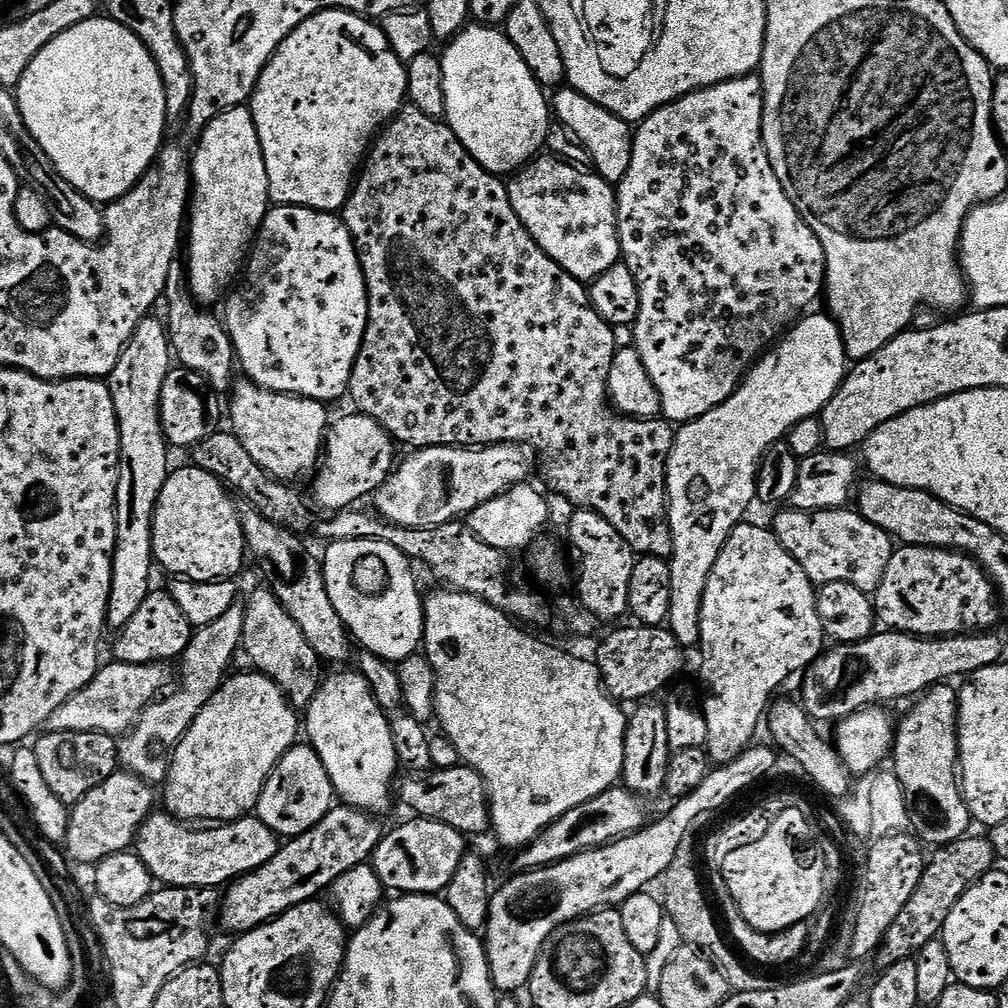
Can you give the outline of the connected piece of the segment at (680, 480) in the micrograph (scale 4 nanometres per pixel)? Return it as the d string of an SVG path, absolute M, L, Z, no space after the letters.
M805 315L797 319L775 347L753 364L744 383L738 385L736 392L730 394L722 406L714 406L710 414L702 414L702 418L679 425L675 433L668 455L668 521L672 531L672 555L670 614L666 626L686 650L695 649L699 645L702 598L706 594L710 570L714 570L714 562L718 562L718 554L722 554L722 546L726 546L730 534L747 517L744 515L752 500L754 504L757 499L756 476L760 473L760 461L764 454L770 450L770 446L781 443L788 431L798 426L798 422L811 416L819 417L826 402L834 398L849 371L850 361L844 349L840 327L831 315L823 315Z

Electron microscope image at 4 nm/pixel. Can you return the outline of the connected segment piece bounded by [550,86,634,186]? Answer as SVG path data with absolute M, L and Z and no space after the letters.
M567 86L561 87L551 97L550 108L559 123L570 126L570 130L574 130L574 134L578 134L578 142L582 142L582 146L586 146L594 171L607 184L620 185L622 178L626 178L626 170L630 170L633 125L610 114L610 110L598 106L598 102L590 102L590 98L586 98L586 94L578 94L578 90Z

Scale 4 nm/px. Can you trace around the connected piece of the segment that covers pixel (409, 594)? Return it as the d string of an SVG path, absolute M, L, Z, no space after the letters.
M334 540L322 552L326 590L334 610L342 618L349 633L357 645L365 652L373 652L381 660L401 662L421 651L424 642L424 602L420 588L416 585L416 576L412 573L413 561L394 550L381 540Z

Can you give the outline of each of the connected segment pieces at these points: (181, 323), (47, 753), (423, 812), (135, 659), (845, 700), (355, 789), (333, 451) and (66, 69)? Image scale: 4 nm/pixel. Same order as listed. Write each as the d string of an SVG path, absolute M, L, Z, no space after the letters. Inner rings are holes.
M177 262L170 266L168 285L164 288L163 299L166 304L168 300L166 327L175 359L183 367L202 374L202 378L213 393L231 393L234 387L232 368L234 372L238 364L236 354L232 350L232 340L228 336L227 328L224 327L223 319L217 313L215 316L212 310L201 307L196 297L192 295L192 290L188 287L188 273L183 263Z
M45 731L44 737L34 744L38 766L42 770L42 778L46 778L46 786L54 790L54 794L62 803L69 806L77 804L94 786L106 782L118 770L118 744L113 737L104 732L50 732Z
M457 766L454 768L438 768L428 772L425 775L417 775L415 778L401 779L398 784L398 800L409 808L409 813L426 820L437 820L446 826L454 826L454 830L463 832L465 837L480 836L485 831L489 831L492 814L488 807L488 794L486 785L474 769L467 766Z
M153 590L148 593L146 602L135 612L134 618L119 629L116 640L115 659L121 664L162 664L179 661L186 646L192 640L194 629L191 622L182 614L178 602L174 602L171 591Z
M880 630L857 644L836 644L829 647L819 660L808 665L804 676L802 703L813 721L839 722L864 708L891 705L891 700L919 697L936 684L955 681L955 676L967 678L972 673L1001 663L1005 659L1004 644L992 630L969 632L958 636L910 636L907 632Z
M332 670L320 681L314 702L306 709L307 743L320 755L335 795L349 808L380 814L394 804L394 781L398 763L392 725L385 709L378 706L366 678L359 671ZM396 776L396 777L395 777ZM392 779L393 784L392 784Z
M351 415L342 417L337 424L335 421L329 427L322 449L322 467L315 473L316 481L312 484L311 499L321 509L328 508L324 510L329 513L342 512L359 505L356 503L363 496L371 497L394 471L392 459L398 448L388 431L374 422L374 418Z
M107 18L78 22L66 34L58 34L26 66L14 95L30 134L50 154L58 174L101 206L121 200L144 177L166 143L164 128L169 123L162 74L143 42L126 26Z

